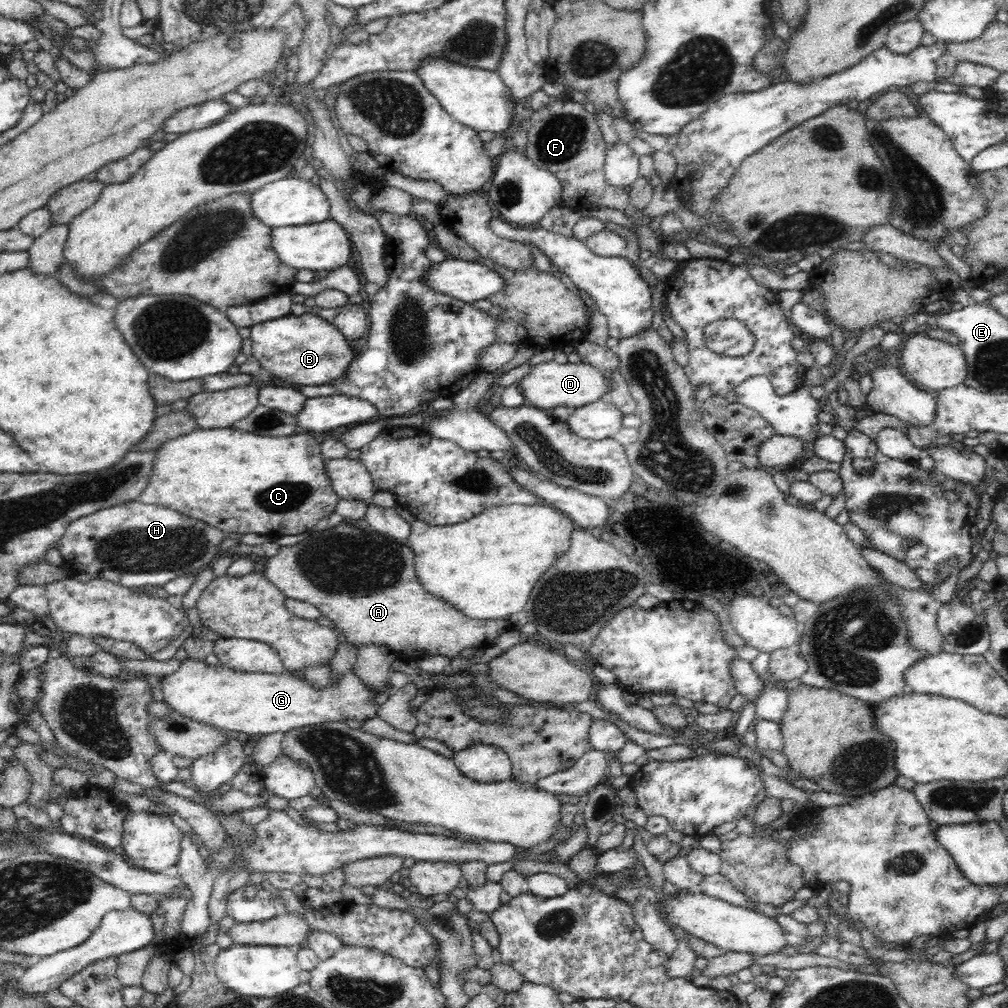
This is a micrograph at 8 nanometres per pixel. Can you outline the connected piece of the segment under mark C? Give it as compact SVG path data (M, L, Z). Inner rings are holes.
M233 427L230 428L214 428L200 429L197 428L188 434L183 434L178 438L168 440L156 452L155 469L152 472L152 478L148 480L146 490L139 496L137 501L142 503L156 504L162 507L170 507L172 510L179 511L192 519L199 519L212 527L224 532L236 532L236 534L263 534L269 538L280 536L294 536L302 532L313 530L323 518L330 516L336 511L339 505L339 495L332 490L332 482L328 479L327 460L324 459L322 451L320 451L320 442L310 435L310 432L294 433L290 436L258 436L258 434L250 434L242 432Z

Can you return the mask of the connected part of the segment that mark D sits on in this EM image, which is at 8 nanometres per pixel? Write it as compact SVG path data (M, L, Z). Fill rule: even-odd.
M553 360L542 361L533 366L531 373L518 382L525 398L524 404L540 410L558 408L558 406L578 407L604 399L613 390L612 380L603 371L584 363L559 364Z

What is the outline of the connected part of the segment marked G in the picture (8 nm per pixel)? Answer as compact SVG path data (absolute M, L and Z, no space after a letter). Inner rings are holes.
M185 659L173 674L160 679L159 698L171 710L178 714L196 720L197 722L228 731L231 734L268 735L286 733L304 726L322 725L326 722L342 722L346 716L366 722L376 717L376 706L372 704L374 694L366 688L366 683L355 673L353 668L338 676L338 682L330 684L324 690L314 690L304 678L288 672L288 674L266 674L265 672L244 672L230 669L226 666L212 667L204 661Z

